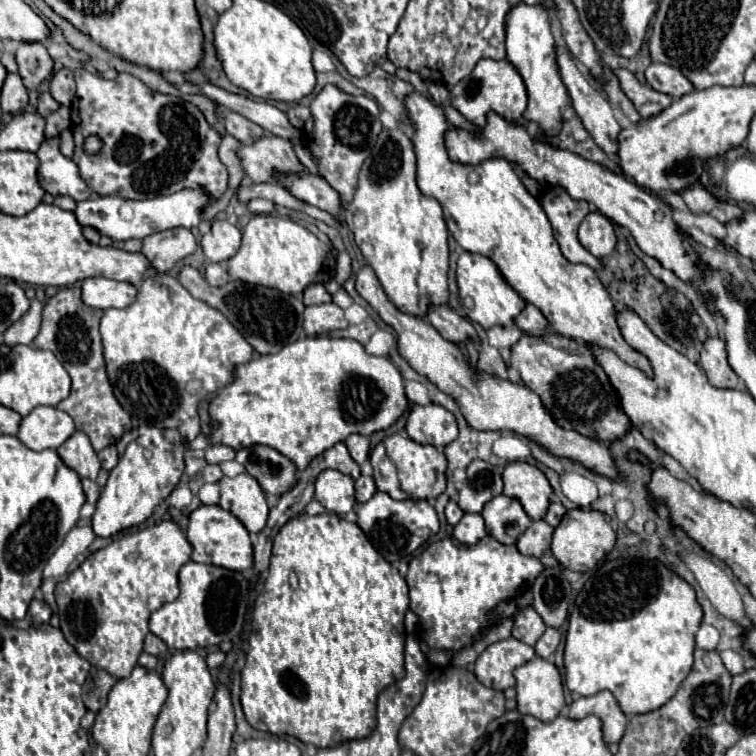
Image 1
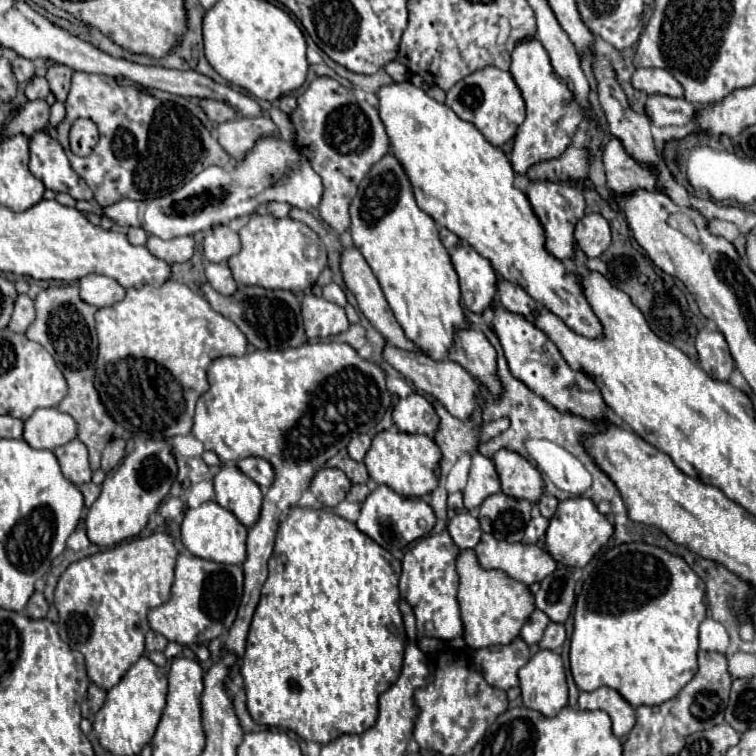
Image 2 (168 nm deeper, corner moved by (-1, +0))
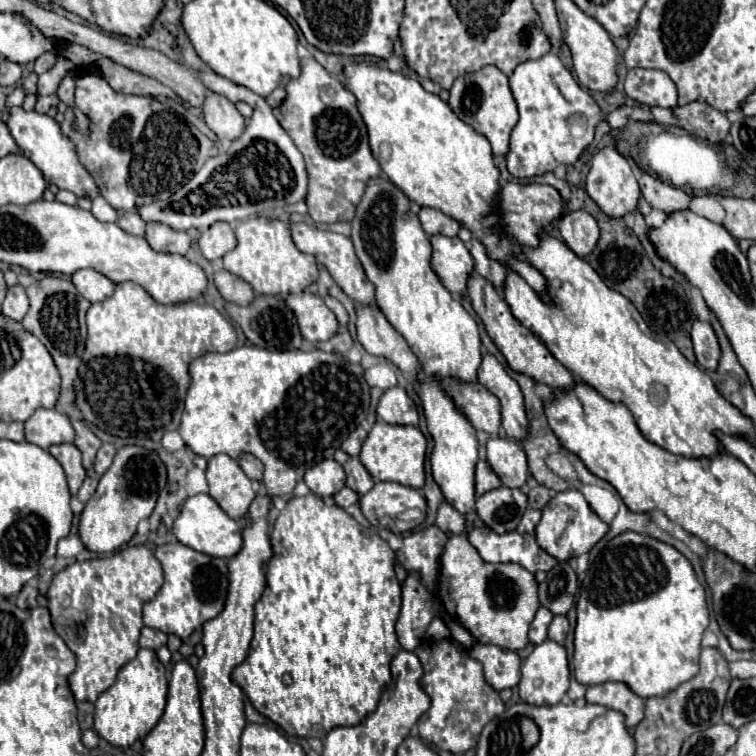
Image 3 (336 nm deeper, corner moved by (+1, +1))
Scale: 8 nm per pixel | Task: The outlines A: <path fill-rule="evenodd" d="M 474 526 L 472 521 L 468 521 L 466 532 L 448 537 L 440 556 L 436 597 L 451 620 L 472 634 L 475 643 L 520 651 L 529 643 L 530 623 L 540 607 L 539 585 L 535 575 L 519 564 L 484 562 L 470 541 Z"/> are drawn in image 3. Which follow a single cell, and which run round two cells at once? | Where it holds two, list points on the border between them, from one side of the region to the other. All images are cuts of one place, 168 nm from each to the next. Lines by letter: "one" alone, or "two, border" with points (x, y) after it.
A: one

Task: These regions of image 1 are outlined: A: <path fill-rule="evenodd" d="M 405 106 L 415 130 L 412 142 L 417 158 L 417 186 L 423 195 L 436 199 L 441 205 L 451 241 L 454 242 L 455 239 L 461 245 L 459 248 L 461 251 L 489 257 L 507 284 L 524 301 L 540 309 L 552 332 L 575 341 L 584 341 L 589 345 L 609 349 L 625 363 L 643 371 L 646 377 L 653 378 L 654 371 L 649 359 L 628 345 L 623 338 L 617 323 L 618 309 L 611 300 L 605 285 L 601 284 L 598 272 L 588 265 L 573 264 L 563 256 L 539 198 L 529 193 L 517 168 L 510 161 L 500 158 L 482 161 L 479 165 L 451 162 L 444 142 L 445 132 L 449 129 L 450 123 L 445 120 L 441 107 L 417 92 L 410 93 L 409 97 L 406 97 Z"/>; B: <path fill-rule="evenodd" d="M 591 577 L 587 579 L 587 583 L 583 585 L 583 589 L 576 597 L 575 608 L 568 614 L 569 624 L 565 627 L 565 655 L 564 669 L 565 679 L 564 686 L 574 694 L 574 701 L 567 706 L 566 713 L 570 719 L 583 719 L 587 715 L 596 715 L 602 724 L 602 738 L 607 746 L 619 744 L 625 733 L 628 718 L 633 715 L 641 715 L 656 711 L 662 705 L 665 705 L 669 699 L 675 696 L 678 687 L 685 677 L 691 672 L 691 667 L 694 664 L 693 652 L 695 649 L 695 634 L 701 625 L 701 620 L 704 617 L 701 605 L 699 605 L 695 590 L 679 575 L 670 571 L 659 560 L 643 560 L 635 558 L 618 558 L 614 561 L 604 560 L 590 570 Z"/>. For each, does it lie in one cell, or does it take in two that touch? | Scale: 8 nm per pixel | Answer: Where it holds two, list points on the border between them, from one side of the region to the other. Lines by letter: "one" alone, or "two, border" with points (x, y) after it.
A: one
B: two, border (574, 697), (590, 695), (603, 689), (608, 690), (615, 698), (619, 708), (628, 717)

